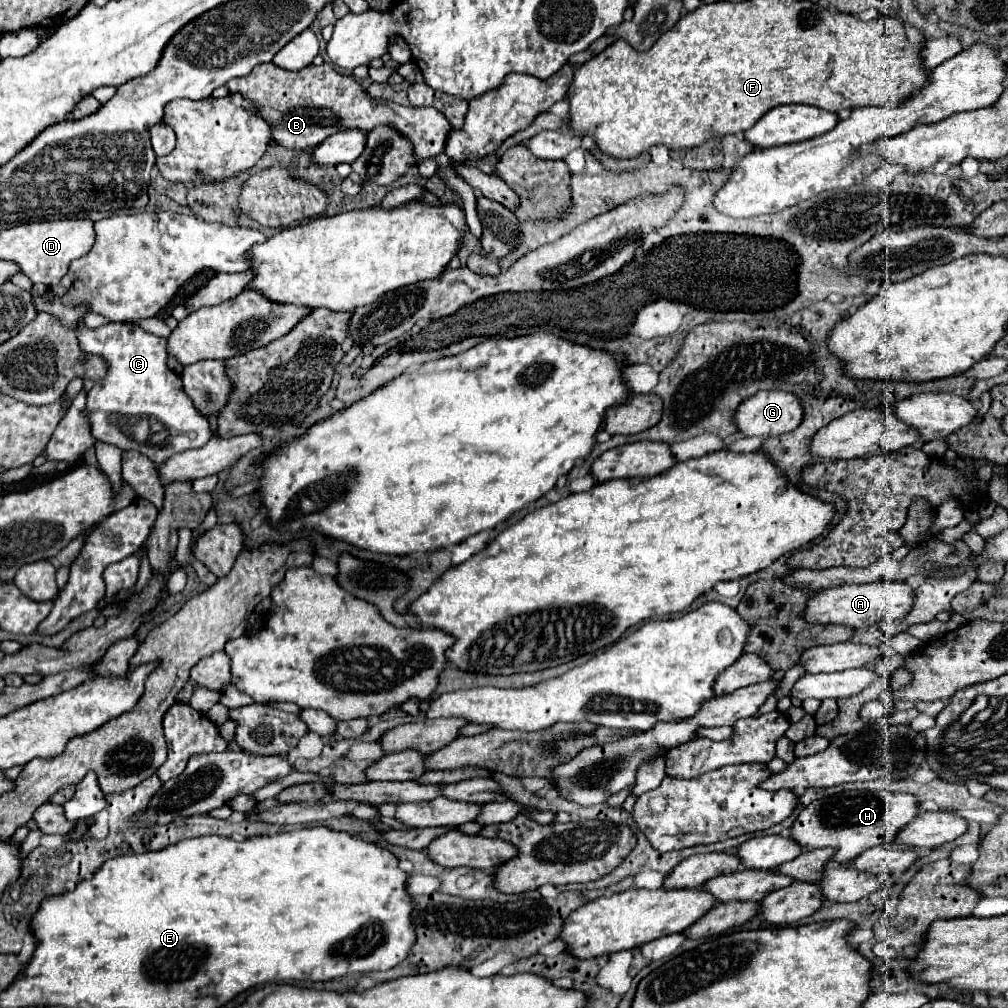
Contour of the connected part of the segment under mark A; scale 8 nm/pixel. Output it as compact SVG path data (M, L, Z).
M873 582L873 584L843 584L817 592L817 598L809 600L807 618L809 622L821 624L845 624L851 628L869 628L883 618L903 620L915 606L915 592L905 582Z

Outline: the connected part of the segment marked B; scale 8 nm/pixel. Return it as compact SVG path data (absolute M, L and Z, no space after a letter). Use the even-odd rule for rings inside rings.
M269 62L255 66L249 76L229 80L227 88L231 92L243 94L245 98L251 98L257 104L263 118L267 118L267 122L271 124L273 140L277 140L285 148L295 150L315 148L339 130L361 128L369 132L375 126L393 124L413 142L415 158L419 162L441 154L445 148L447 134L451 130L449 120L439 110L413 106L407 108L383 98L375 100L359 86L359 82L351 74L343 74L335 70L331 64L311 64L299 72L289 72Z

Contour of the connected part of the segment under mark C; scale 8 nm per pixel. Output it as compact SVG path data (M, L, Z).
M129 322L107 324L97 330L89 330L87 326L77 328L77 338L81 342L81 350L89 354L99 354L107 360L109 372L101 382L95 382L87 394L87 416L91 420L91 432L97 440L105 444L113 444L121 450L135 450L145 454L155 464L163 464L175 454L185 450L201 448L209 438L213 438L213 428L209 418L203 416L193 400L185 394L181 378L167 366L167 340L155 334L149 334Z

